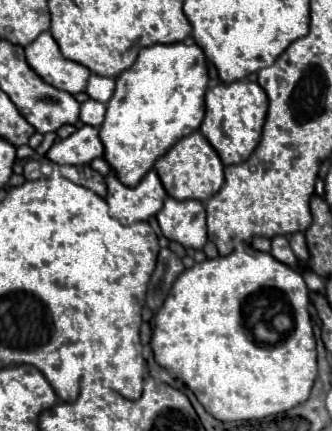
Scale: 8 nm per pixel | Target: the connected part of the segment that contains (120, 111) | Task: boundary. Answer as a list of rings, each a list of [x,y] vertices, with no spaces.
[[[194,43],[150,45],[138,53],[130,69],[116,77],[116,91],[106,105],[100,139],[106,147],[104,159],[128,187],[136,187],[160,155],[178,139],[200,129],[206,105],[208,65],[204,51]]]

